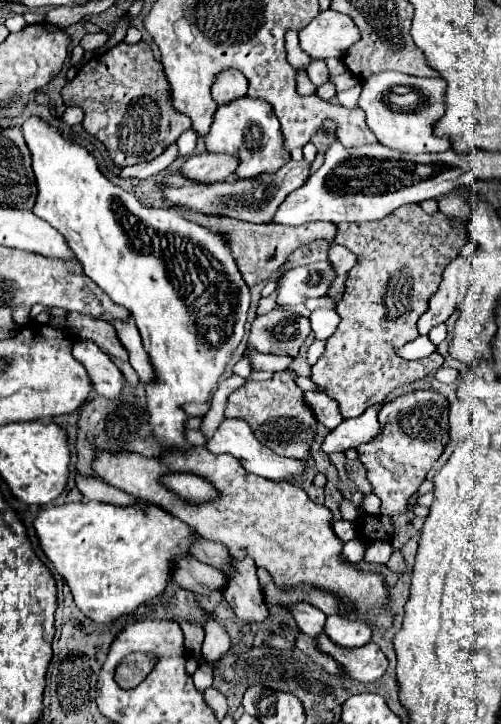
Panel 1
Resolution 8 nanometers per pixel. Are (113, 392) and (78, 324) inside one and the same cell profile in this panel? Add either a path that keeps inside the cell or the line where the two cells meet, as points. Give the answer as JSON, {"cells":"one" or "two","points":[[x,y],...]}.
{"cells":"two","points":[[77,336],[83,336],[84,339],[92,340],[103,352],[106,352],[107,356],[111,357],[113,364],[123,374],[126,383]]}

